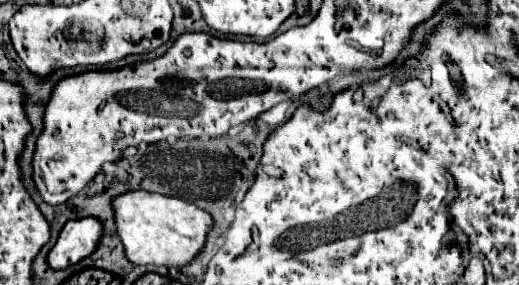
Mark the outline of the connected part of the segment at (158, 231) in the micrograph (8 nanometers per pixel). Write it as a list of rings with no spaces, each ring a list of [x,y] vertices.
[[[127,191],[111,199],[113,221],[117,235],[125,247],[125,257],[135,265],[187,265],[205,245],[205,237],[211,229],[211,215],[193,203],[179,197],[167,197],[151,191]]]

